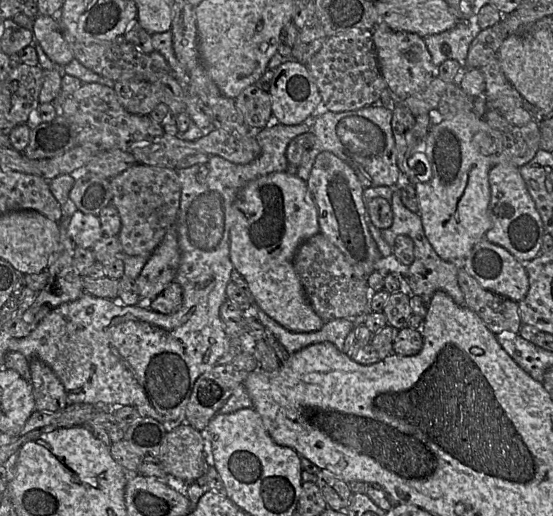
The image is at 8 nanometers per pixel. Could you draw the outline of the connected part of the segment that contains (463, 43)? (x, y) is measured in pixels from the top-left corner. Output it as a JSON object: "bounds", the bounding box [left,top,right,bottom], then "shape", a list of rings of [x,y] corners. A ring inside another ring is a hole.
{"bounds":[424,21,480,68],"shape":[[[458,21],[453,28],[447,31],[424,37],[435,67],[440,66],[447,59],[453,59],[464,68],[470,45],[480,32],[478,25],[475,26],[468,21]],[[443,45],[450,47],[448,53],[442,51]]]}

